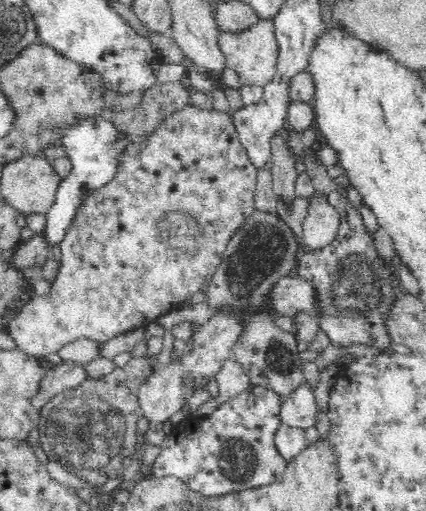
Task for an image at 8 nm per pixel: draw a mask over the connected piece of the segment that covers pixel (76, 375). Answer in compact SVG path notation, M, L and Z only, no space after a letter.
M60 362L56 364L54 370L44 375L40 381L40 389L32 396L31 404L40 410L52 397L64 387L78 386L85 378L83 369L80 365L70 362Z

